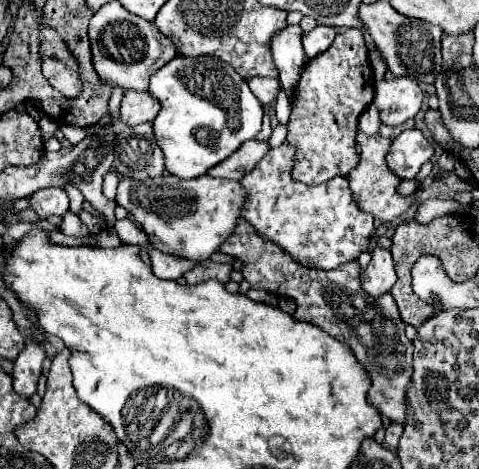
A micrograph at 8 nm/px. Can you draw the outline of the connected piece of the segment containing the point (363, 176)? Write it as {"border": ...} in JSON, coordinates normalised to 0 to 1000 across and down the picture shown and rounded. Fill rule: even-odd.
{"border":[[[745,281],[745,303],[754,316],[754,350],[724,375],[729,401],[737,409],[737,426],[745,431],[745,439],[758,452],[779,456],[791,473],[816,473],[866,435],[866,414],[858,414],[850,422],[829,414],[829,392],[837,384],[829,375],[816,375],[816,367],[808,367],[808,345],[804,345],[804,328],[808,328],[808,316],[816,303],[812,294],[800,294],[795,286],[766,290],[758,281]]]}

